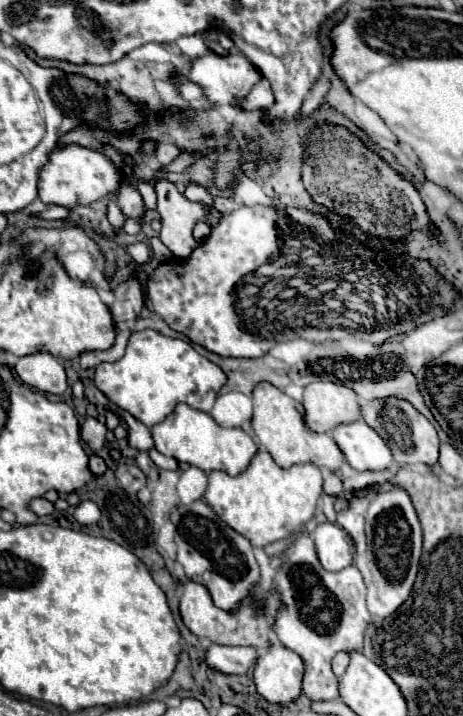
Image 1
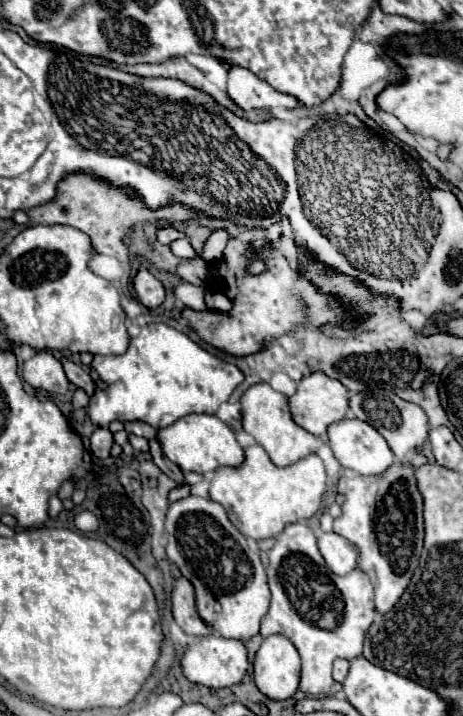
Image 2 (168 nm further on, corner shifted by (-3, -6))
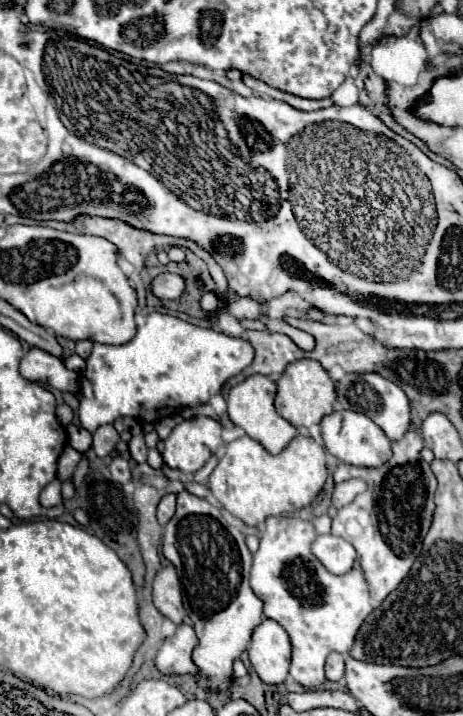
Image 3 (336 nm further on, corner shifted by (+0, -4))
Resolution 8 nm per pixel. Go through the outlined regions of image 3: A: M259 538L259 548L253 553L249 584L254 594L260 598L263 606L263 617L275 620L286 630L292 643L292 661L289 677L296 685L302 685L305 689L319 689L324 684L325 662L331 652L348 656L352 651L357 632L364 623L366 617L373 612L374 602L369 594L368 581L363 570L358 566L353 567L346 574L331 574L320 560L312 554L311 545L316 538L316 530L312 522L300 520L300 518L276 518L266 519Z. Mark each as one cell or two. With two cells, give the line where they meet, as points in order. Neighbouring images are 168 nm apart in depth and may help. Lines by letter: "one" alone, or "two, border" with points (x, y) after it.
A: one

